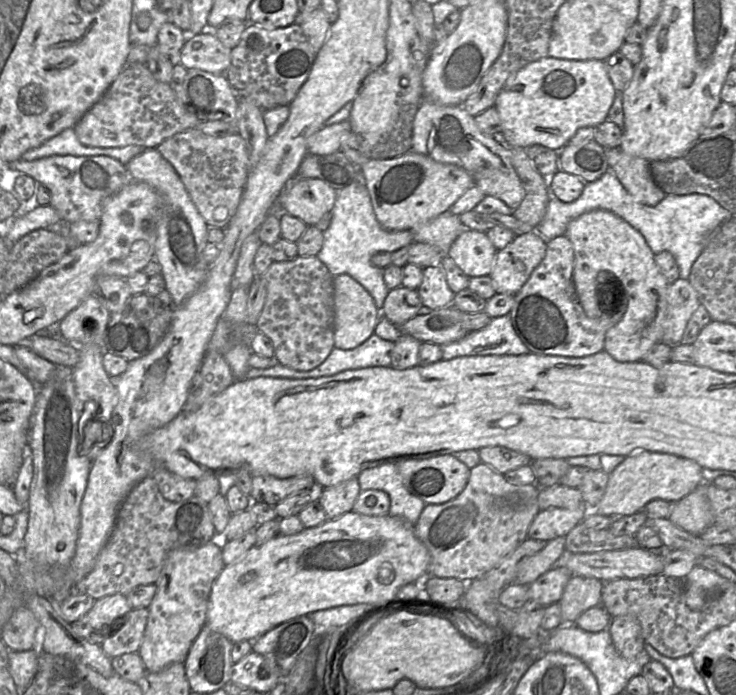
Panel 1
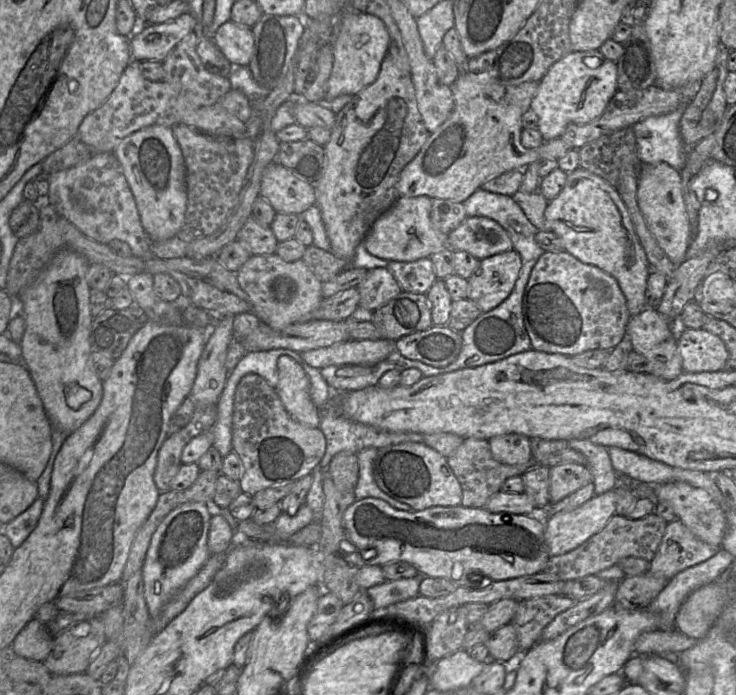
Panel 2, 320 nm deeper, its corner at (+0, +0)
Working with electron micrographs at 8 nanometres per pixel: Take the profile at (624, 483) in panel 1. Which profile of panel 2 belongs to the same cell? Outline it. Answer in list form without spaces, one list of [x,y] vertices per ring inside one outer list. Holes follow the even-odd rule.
[[[609,490],[594,495],[581,506],[543,518],[545,524],[544,537],[551,557],[562,555],[577,548],[596,533],[600,532],[615,514],[616,493]]]

